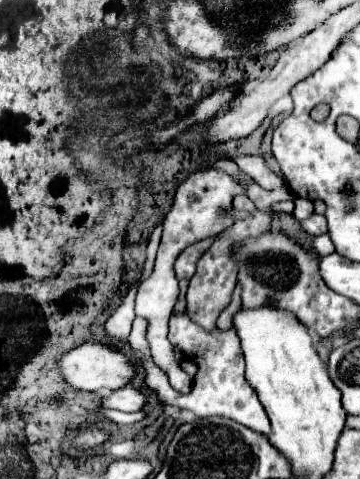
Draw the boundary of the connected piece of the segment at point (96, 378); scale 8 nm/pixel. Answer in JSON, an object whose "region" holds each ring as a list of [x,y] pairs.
{"region":[[[84,342],[82,346],[72,348],[70,352],[62,354],[56,360],[56,366],[68,386],[72,386],[74,390],[86,390],[98,394],[110,394],[118,388],[124,388],[134,376],[134,368],[130,366],[130,360],[124,354],[100,342]]]}

